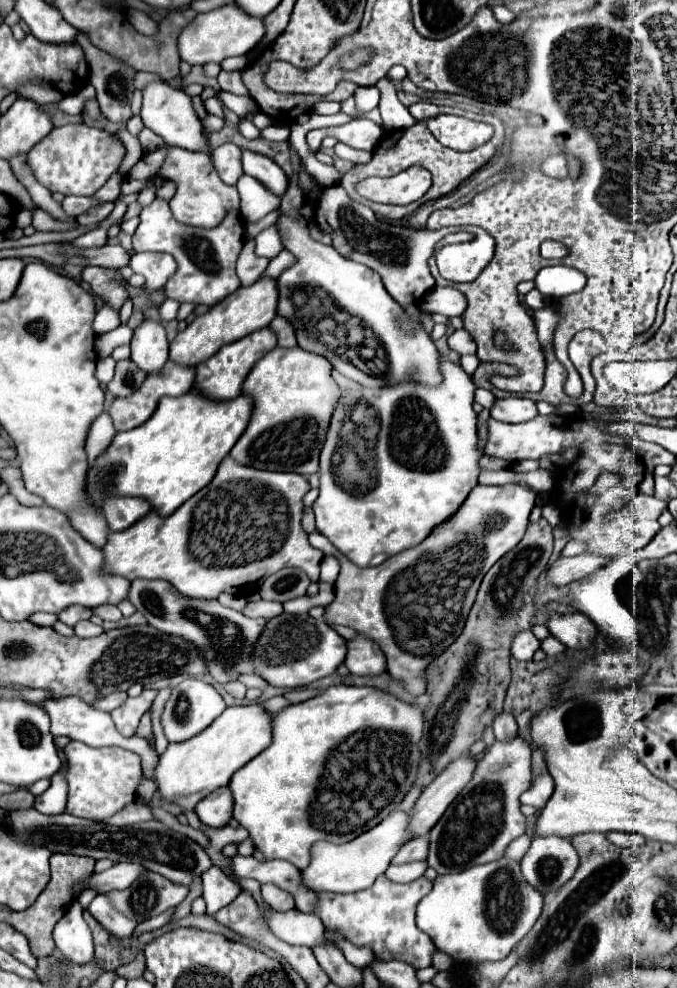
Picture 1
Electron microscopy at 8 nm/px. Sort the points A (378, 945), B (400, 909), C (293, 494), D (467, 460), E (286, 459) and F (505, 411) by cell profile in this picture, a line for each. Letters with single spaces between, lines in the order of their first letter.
A B
C
D
E
F

